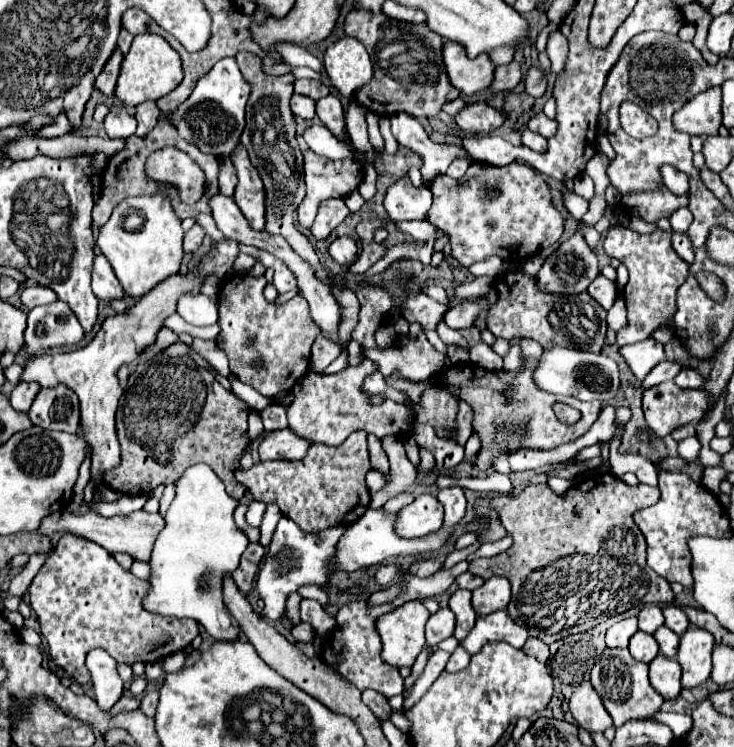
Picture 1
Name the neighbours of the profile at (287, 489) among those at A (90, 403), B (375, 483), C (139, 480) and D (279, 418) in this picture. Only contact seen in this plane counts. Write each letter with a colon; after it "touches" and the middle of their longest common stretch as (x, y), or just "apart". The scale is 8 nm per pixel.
A: apart
B: touches (365, 481)
C: touches (238, 480)
D: apart

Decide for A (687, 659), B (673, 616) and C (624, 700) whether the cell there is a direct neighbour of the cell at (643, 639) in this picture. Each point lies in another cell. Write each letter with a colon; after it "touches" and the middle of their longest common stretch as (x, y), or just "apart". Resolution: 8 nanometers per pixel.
A: apart
B: apart
C: touches (636, 659)

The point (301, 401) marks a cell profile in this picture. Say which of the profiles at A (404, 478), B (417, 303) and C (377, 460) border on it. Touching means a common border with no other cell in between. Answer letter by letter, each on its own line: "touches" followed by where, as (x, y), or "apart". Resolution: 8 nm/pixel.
A: touches (392, 435)
B: apart
C: touches (375, 436)

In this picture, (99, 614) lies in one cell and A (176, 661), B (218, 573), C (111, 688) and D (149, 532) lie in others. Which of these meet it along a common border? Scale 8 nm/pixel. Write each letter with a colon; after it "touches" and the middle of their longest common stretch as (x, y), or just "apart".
A: touches (172, 654)
B: touches (161, 615)
C: touches (88, 654)
D: touches (90, 541)

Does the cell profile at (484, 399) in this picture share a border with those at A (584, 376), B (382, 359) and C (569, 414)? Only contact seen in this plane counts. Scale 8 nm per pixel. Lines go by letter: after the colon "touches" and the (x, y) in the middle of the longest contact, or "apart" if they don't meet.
A: touches (532, 372)
B: touches (417, 381)
C: touches (561, 421)

